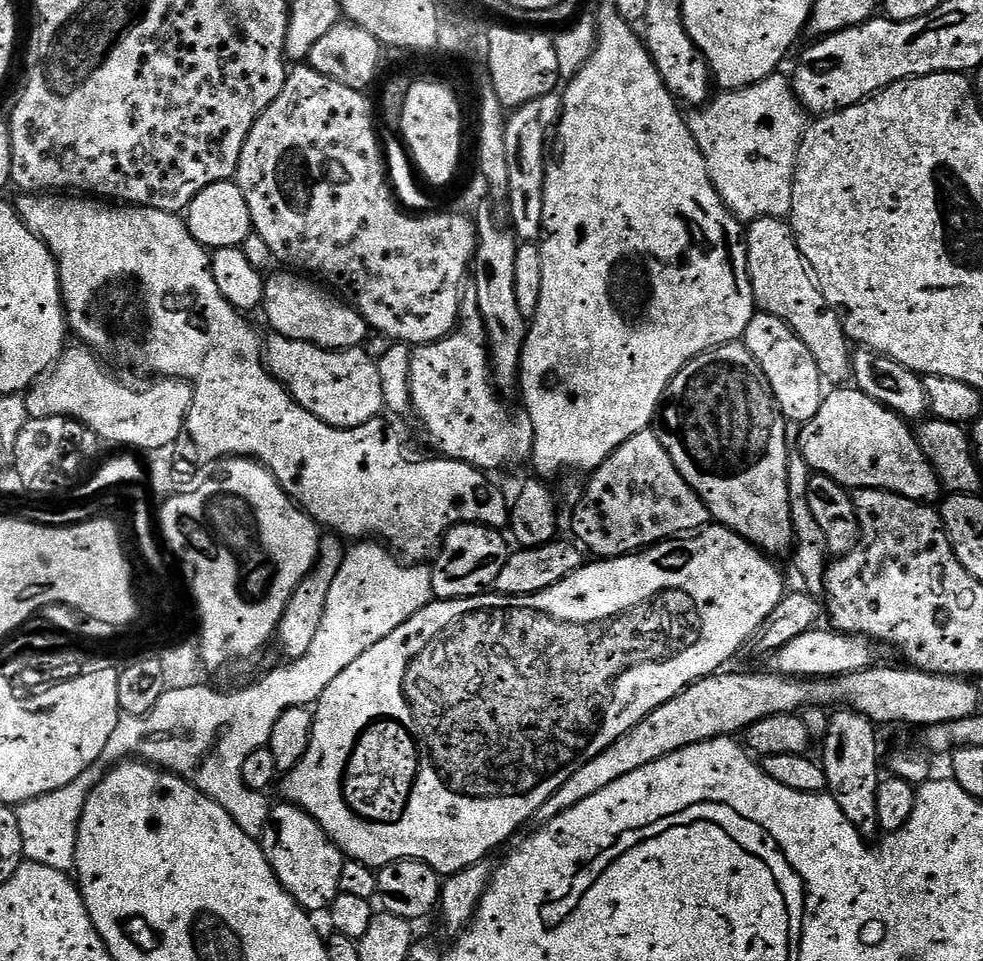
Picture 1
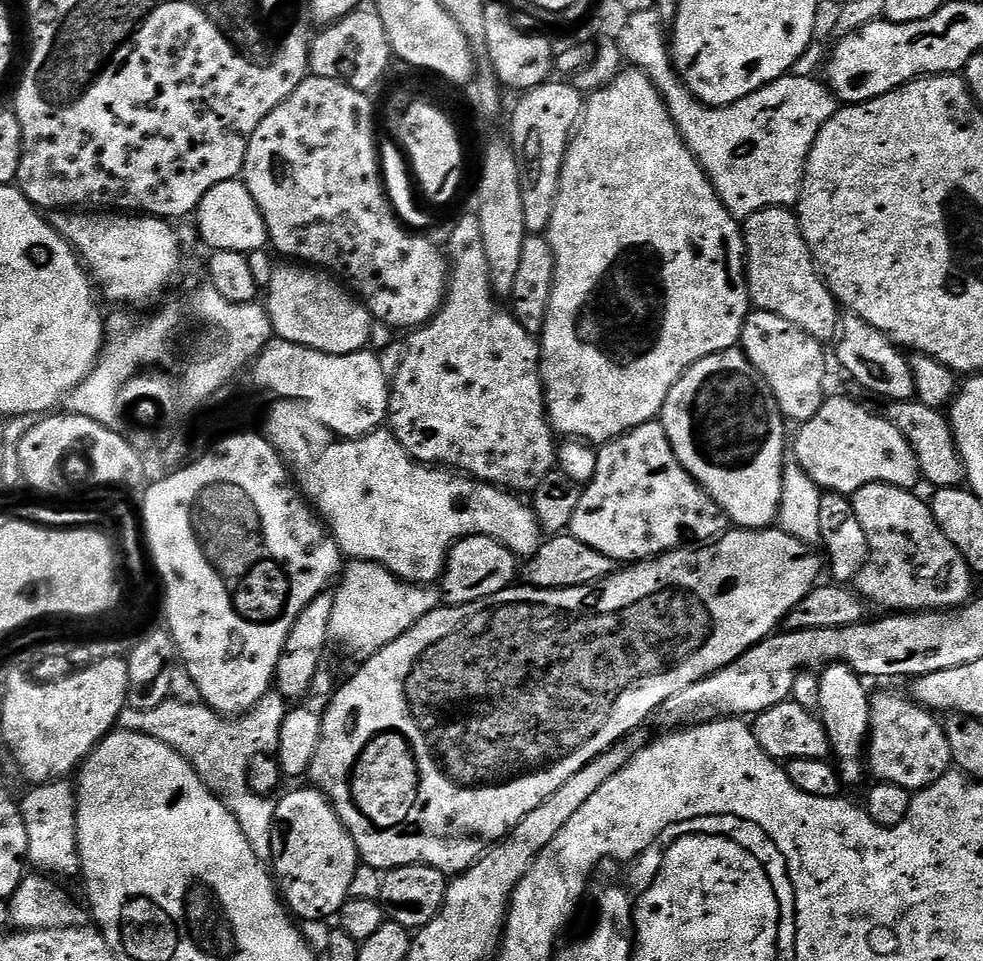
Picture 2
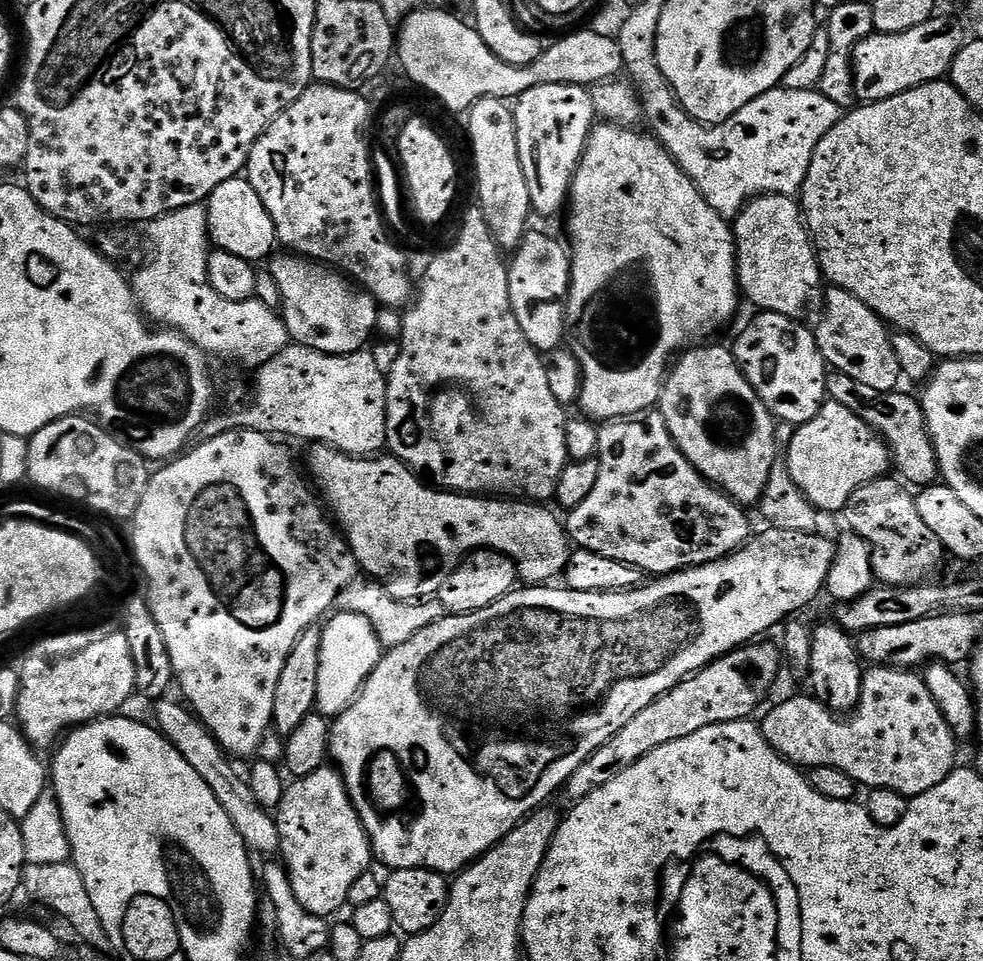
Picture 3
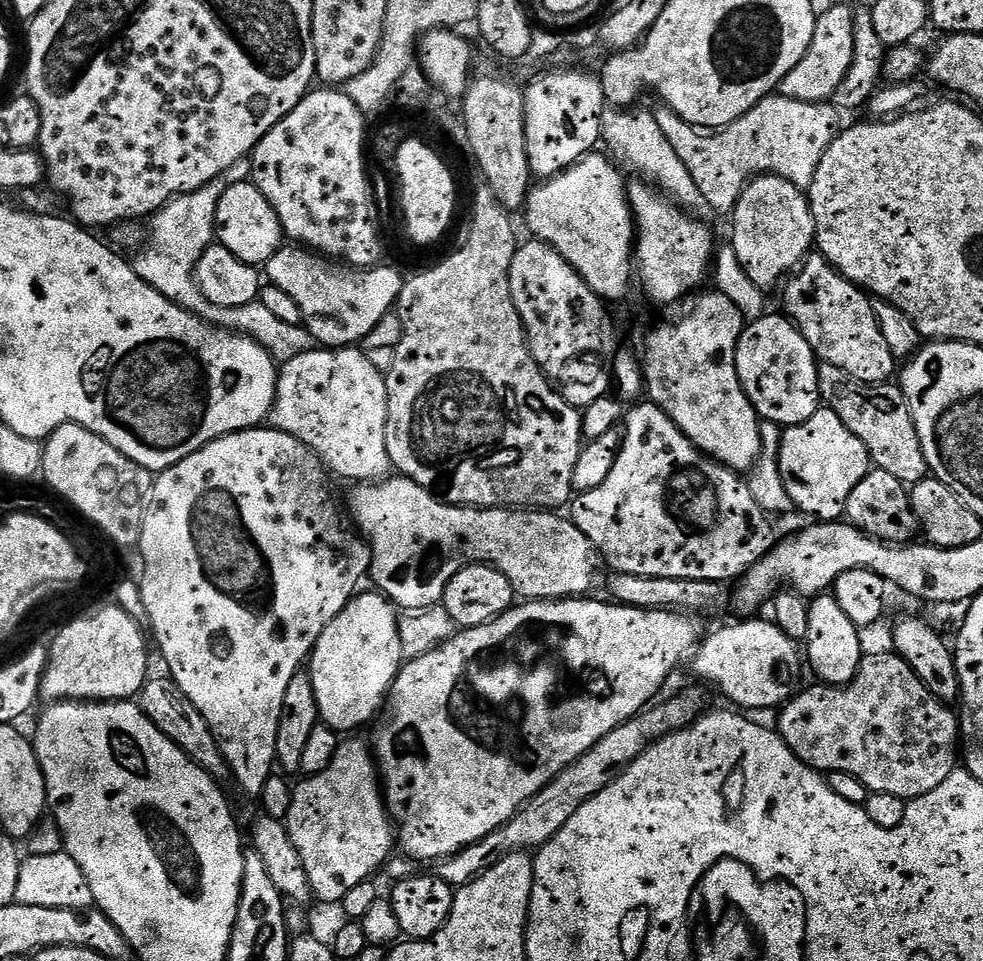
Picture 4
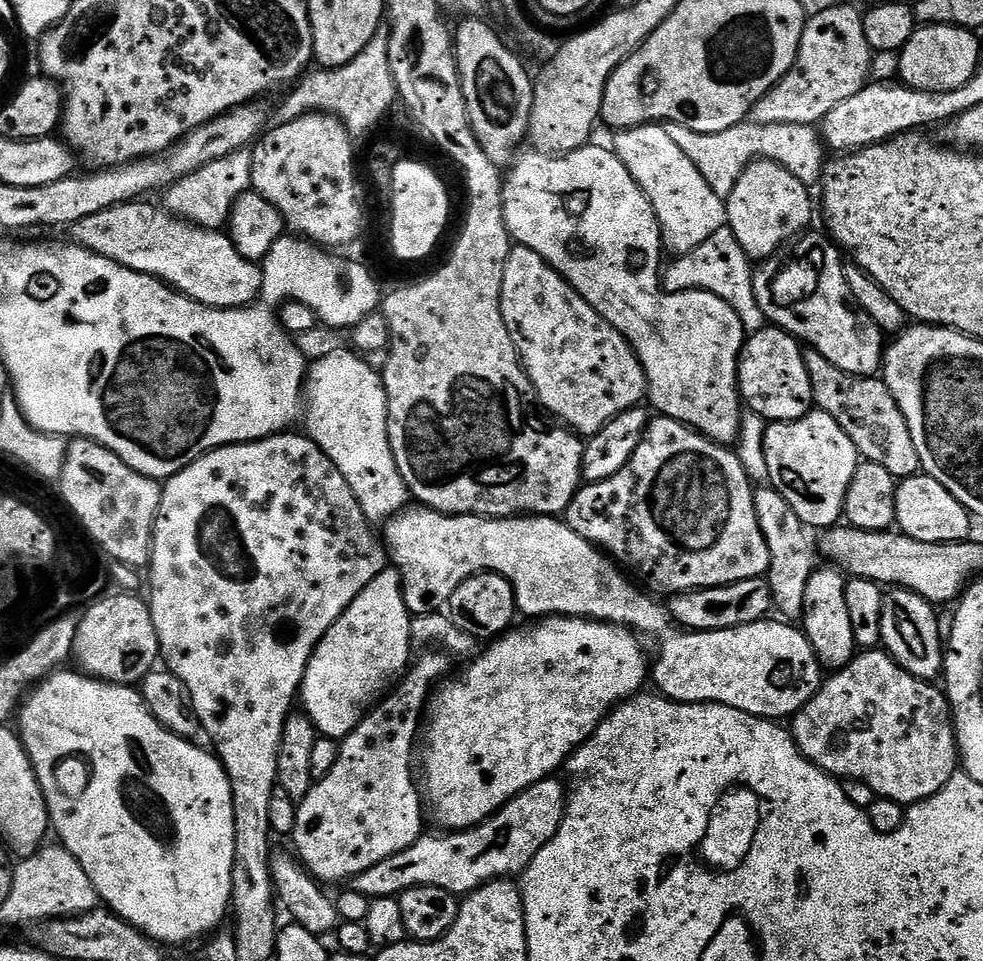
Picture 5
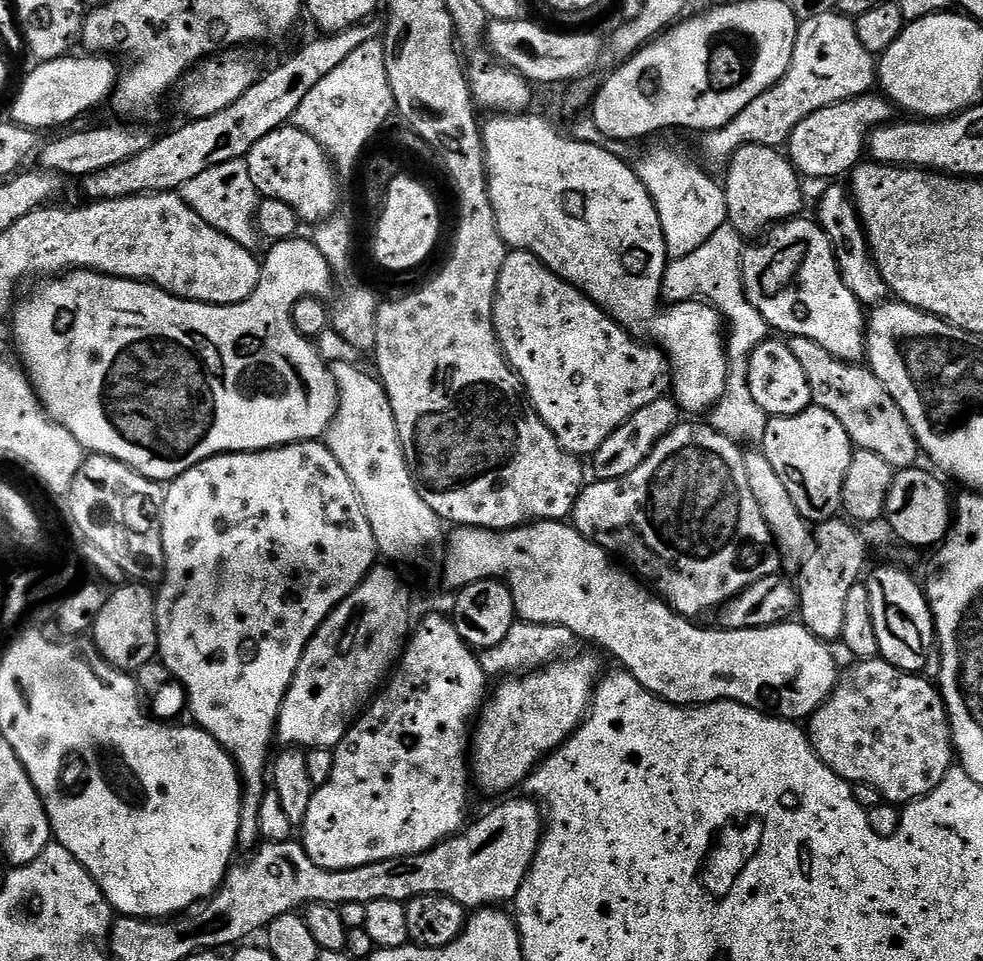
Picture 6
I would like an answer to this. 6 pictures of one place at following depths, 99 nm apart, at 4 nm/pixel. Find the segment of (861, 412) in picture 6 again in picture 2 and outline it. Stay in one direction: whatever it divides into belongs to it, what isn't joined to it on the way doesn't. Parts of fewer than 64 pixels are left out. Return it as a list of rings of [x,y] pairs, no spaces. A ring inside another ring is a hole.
[[[898,400],[887,405],[886,418],[910,442],[918,458],[920,475],[929,480],[933,489],[957,487],[965,479],[964,463],[960,461],[960,452],[956,448],[956,439],[952,434],[949,417],[941,409],[922,406],[918,402]]]

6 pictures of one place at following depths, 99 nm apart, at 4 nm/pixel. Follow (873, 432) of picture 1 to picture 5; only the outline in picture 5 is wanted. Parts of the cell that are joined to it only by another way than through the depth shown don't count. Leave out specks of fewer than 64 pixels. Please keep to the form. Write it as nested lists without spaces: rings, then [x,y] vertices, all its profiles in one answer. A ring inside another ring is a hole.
[[[813,410],[800,420],[778,420],[768,424],[766,438],[767,483],[813,530],[827,530],[841,523],[844,516],[846,490],[862,463],[860,451],[850,442],[846,430],[830,418],[830,414]]]

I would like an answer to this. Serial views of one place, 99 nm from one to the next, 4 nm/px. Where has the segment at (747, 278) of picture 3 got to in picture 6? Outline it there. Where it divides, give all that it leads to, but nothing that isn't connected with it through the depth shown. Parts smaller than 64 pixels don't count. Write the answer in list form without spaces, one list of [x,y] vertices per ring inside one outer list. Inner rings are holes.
[[[744,144],[734,155],[727,161],[726,167],[728,167],[728,177],[722,180],[723,190],[725,192],[726,206],[728,207],[728,221],[734,226],[734,230],[738,230],[741,236],[745,238],[756,238],[761,234],[767,233],[773,226],[801,215],[800,207],[804,204],[804,192],[800,189],[800,183],[802,183],[802,177],[799,172],[796,171],[792,166],[791,160],[788,159],[787,155],[783,151],[775,152],[775,147],[769,146],[768,144]]]

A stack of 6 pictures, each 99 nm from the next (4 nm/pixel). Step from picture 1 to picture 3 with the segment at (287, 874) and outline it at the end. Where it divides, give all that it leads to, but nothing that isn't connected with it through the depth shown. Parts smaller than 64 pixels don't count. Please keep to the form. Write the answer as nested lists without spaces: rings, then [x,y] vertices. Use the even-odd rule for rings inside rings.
[[[325,766],[314,774],[293,779],[285,787],[282,802],[274,809],[274,817],[280,839],[278,856],[288,872],[290,886],[294,886],[294,895],[302,910],[332,918],[340,907],[348,904],[350,886],[354,886],[354,882],[362,878],[364,872],[369,871],[371,864],[368,863],[373,863],[374,860],[372,843],[369,842],[366,830],[354,810],[343,776],[335,767]]]

